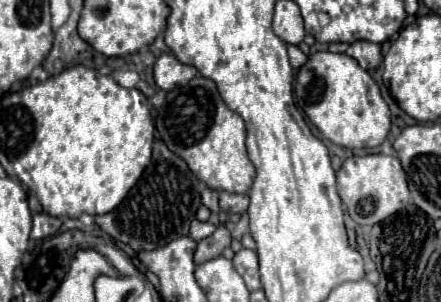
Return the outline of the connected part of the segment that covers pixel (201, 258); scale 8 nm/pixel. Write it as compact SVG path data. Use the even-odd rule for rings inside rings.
M217 227L213 235L201 239L201 241L197 243L195 257L193 257L195 265L201 265L201 263L205 263L205 261L209 261L209 259L219 257L221 251L223 251L229 243L231 243L231 235L229 235L229 231L227 231L225 227Z

